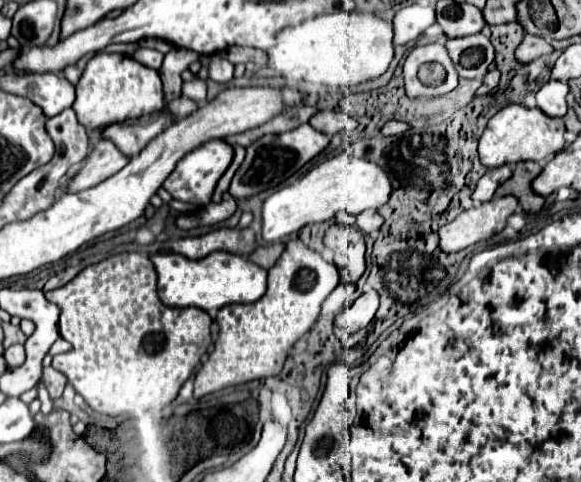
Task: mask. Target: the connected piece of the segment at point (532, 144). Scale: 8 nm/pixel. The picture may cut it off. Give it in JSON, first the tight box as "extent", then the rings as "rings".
{"extent":[479,104,565,168],"rings":[[[509,104],[489,120],[483,136],[479,138],[479,158],[481,158],[481,164],[487,168],[517,164],[523,160],[539,162],[563,150],[565,146],[563,134],[565,134],[565,124],[561,118],[551,118],[539,108]]]}

